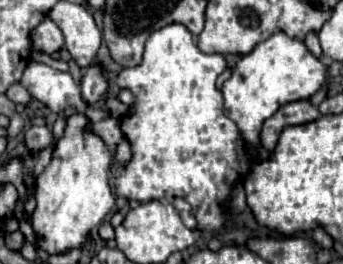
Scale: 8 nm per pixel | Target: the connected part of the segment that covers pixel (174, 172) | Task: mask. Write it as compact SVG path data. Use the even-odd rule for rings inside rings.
M174 22L150 34L142 62L118 74L118 86L136 94L134 114L122 118L122 132L132 144L132 160L114 180L118 196L138 202L184 198L192 206L200 230L218 230L224 224L228 194L232 186L250 172L252 164L250 158L246 158L246 142L240 140L236 124L224 116L222 92L216 88L216 78L224 68L224 56L204 54L184 24Z

